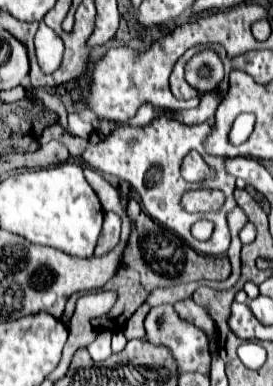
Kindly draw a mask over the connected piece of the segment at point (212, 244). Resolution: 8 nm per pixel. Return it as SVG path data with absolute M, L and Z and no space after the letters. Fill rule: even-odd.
M157 117L153 119L147 127L139 127L139 129L131 129L131 127L119 127L115 133L111 133L109 137L103 137L101 133L93 133L89 147L83 153L83 161L101 171L101 173L111 173L127 183L131 183L137 193L141 195L141 205L145 209L147 215L151 215L155 221L159 221L161 225L165 225L167 229L175 231L181 239L185 239L197 253L203 255L227 255L229 243L231 243L231 233L229 233L229 225L227 225L227 213L237 207L235 199L233 199L233 189L235 189L235 177L231 177L227 173L227 169L223 169L223 161L227 161L227 157L217 157L205 151L203 141L209 137L209 133L213 131L215 119L207 119L207 123L201 125L193 125L193 127L185 127L181 125L177 119L169 119L169 117ZM191 151L199 151L201 157L217 171L217 177L211 181L201 181L201 183L187 183L179 169L181 169L181 161L183 157ZM191 189L221 189L227 197L225 205L217 211L217 213L187 213L181 207L181 197L191 191ZM207 219L215 225L213 235L207 241L199 241L191 235L191 227L193 223Z

